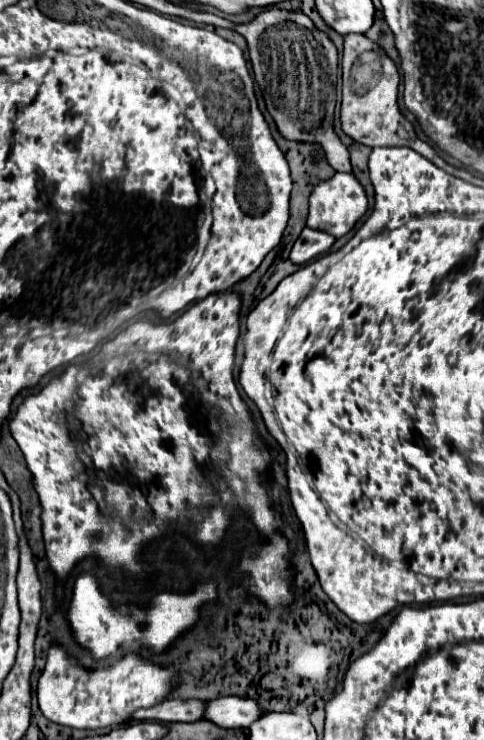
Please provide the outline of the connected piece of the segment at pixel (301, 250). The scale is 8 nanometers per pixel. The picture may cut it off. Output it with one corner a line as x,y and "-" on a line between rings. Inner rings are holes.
304,228
300,238
292,246
290,260
294,264
306,264
306,262
314,260
316,256
324,254
332,244
334,244
334,238
330,234
320,232
320,230
312,230
312,228

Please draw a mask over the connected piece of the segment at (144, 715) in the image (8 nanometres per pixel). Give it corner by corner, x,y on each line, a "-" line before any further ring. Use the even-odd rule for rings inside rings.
164,700
152,708
136,710
126,722
130,720
154,720
154,722
196,722
204,714
202,700

